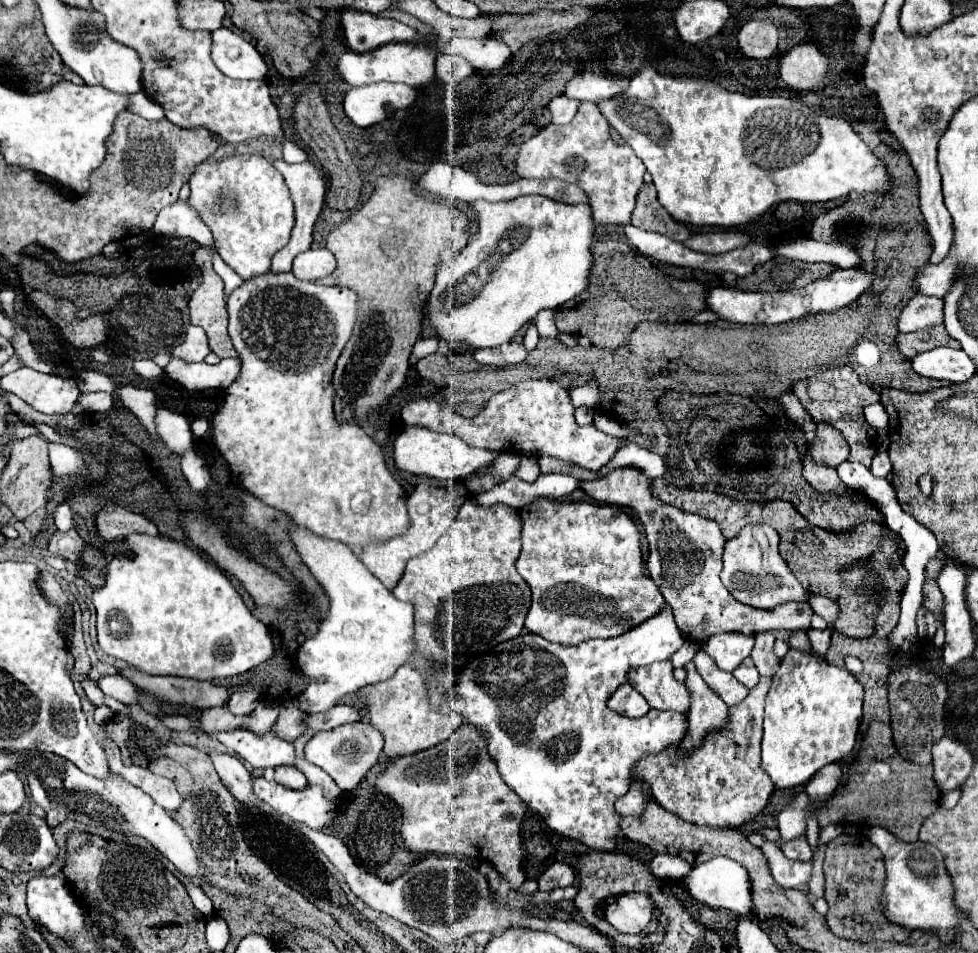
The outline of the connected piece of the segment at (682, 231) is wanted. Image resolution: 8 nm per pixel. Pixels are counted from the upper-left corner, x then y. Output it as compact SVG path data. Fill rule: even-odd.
M644 184L644 188L640 190L638 196L638 204L636 210L632 214L632 224L642 228L642 230L650 230L650 232L658 232L664 234L676 242L684 242L690 238L690 230L682 224L678 224L658 202L656 198L656 188L654 184Z

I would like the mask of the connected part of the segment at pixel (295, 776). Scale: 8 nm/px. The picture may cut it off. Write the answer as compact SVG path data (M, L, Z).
M276 768L274 780L290 790L304 790L308 786L306 776L298 768Z

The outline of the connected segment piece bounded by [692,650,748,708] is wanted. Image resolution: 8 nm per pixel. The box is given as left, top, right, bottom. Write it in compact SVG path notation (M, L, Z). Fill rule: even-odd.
M698 650L696 656L692 658L698 674L704 678L704 682L710 686L710 690L714 694L718 694L730 708L740 704L748 690L744 686L738 684L738 680L730 674L730 672L724 672L716 666L716 662L704 652L704 650Z

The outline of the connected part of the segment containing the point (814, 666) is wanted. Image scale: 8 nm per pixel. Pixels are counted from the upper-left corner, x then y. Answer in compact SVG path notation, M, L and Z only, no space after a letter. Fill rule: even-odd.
M790 648L766 696L762 768L776 788L806 784L814 772L846 758L862 718L862 684L844 668L828 664L822 656Z

